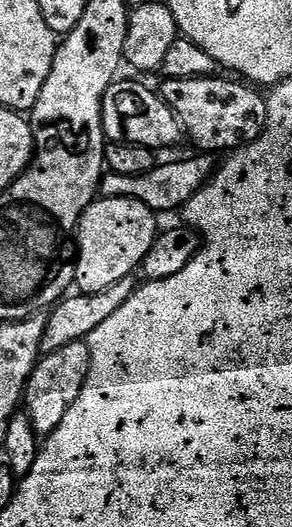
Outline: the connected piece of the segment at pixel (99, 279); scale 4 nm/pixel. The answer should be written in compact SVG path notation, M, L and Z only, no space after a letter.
M133 198L93 201L80 217L75 289L82 294L97 294L110 288L110 284L118 284L118 280L133 277L154 244L158 233L156 221L158 218L154 211Z

